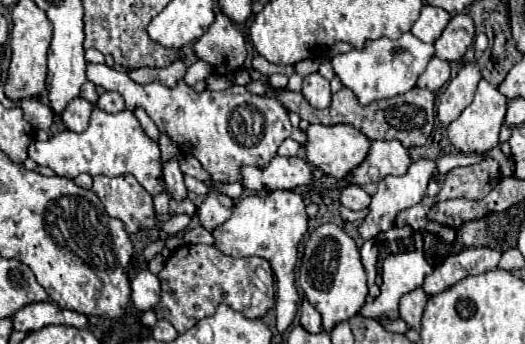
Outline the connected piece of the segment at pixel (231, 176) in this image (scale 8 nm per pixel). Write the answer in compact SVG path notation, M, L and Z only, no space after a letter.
M87 65L87 79L93 81L95 85L105 87L107 91L117 91L123 95L125 99L125 107L129 111L141 107L147 111L147 115L153 119L153 123L171 137L171 141L179 147L183 147L185 153L191 153L193 157L197 157L197 161L203 165L203 169L213 177L213 181L221 181L221 183L235 183L239 181L239 169L243 165L255 165L259 169L265 169L269 165L269 161L275 157L277 147L287 139L293 137L299 145L307 143L307 135L301 129L295 129L289 123L289 115L287 109L275 99L275 97L267 97L267 95L253 95L247 91L247 87L239 87L233 85L225 91L203 91L197 93L193 91L193 87L189 87L183 79L175 85L175 87L165 87L161 83L149 83L149 85L137 85L129 79L129 75L125 71L115 71L107 65Z

